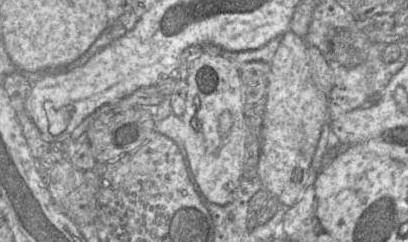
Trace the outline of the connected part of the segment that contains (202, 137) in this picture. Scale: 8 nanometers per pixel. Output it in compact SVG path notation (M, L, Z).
M203 52L190 62L186 83L185 111L181 120L185 126L184 144L190 167L204 197L211 203L226 205L233 199L242 178L245 155L246 124L240 73L228 59Z

